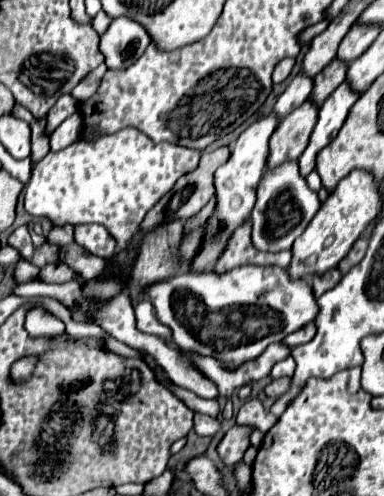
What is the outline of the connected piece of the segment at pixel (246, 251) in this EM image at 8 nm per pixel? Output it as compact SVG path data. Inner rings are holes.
M251 224L247 228L237 228L231 236L231 244L227 244L227 252L219 258L219 264L215 264L213 272L225 274L237 266L285 266L291 260L291 252L279 252L279 254L267 254L255 250L251 244Z

